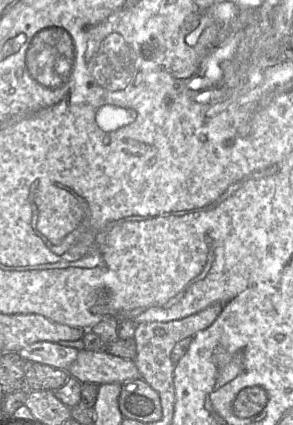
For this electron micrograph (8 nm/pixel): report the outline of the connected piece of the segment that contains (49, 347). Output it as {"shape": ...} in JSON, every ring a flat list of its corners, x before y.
{"shape":[[39,341,22,348,18,354,24,360,67,370,77,358,78,352,76,348,62,345,59,342]]}

